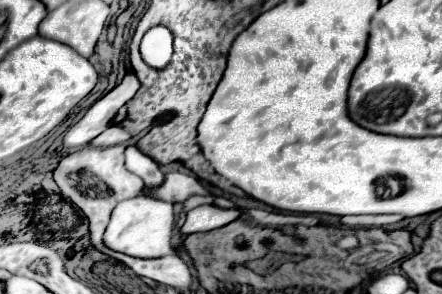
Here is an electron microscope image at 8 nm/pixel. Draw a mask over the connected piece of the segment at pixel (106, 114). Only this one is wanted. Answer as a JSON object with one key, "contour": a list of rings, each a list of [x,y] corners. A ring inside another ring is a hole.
{"contour":[[[130,70],[114,90],[110,90],[96,104],[92,104],[92,108],[84,114],[84,118],[66,132],[64,146],[80,148],[80,146],[90,144],[100,132],[104,132],[108,128],[108,124],[112,122],[116,112],[138,92],[138,88],[140,88],[140,82],[138,82],[136,74]]]}

